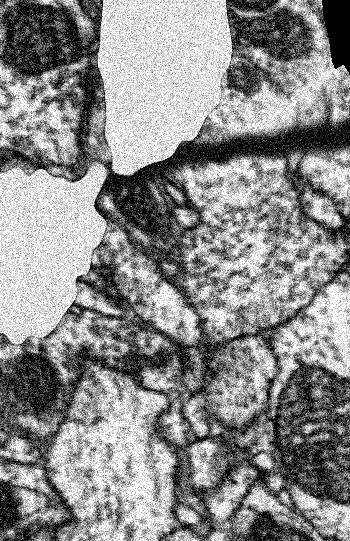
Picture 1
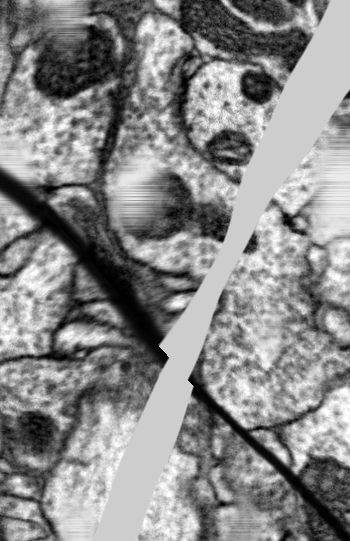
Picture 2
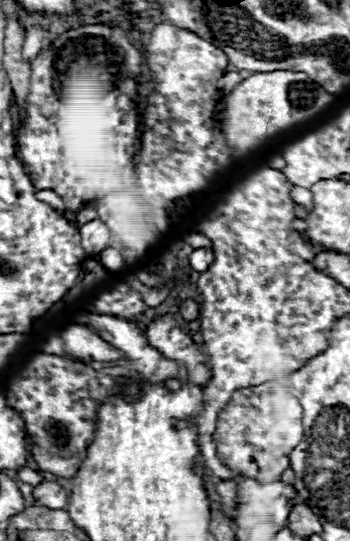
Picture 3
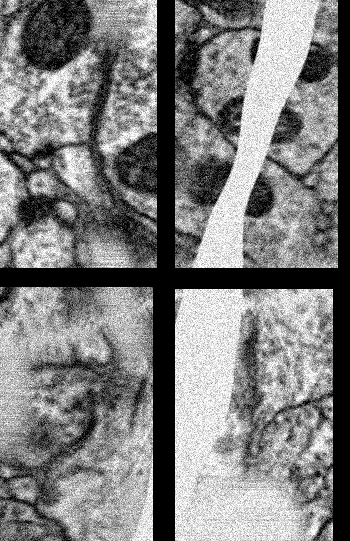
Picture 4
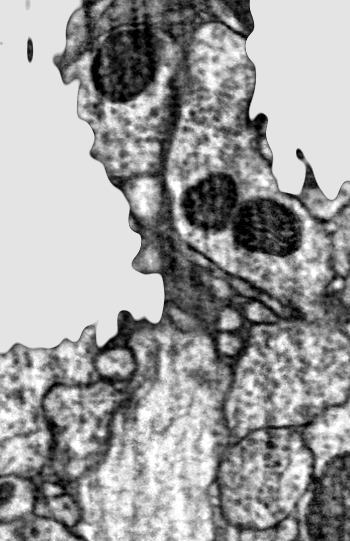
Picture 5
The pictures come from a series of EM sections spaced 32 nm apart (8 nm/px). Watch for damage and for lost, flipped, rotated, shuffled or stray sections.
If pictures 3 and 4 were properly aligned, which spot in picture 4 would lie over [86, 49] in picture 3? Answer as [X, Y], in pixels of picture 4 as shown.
[62, 10]

